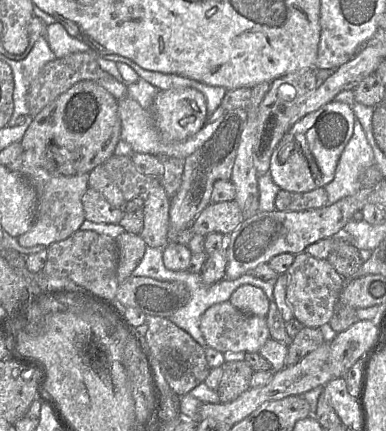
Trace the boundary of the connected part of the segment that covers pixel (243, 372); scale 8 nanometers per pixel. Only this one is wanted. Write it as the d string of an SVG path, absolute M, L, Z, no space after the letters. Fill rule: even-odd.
M246 361L225 362L217 393L221 403L228 403L250 389L254 370Z

